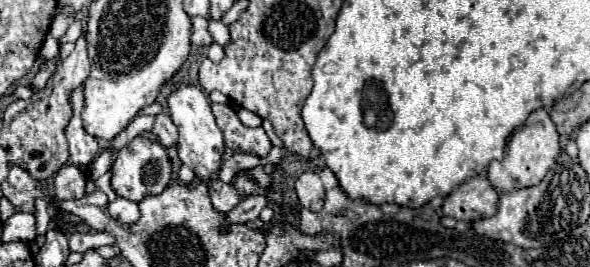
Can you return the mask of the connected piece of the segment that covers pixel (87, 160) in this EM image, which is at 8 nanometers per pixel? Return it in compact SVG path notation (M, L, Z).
M77 88L71 94L71 102L73 102L73 118L69 120L69 126L65 130L67 142L69 142L69 154L73 164L87 168L95 160L99 148L97 148L97 140L83 130L83 122L81 122L83 88Z

